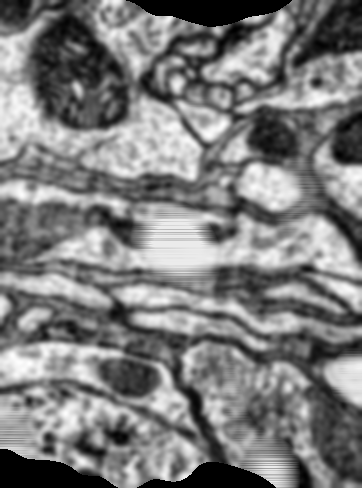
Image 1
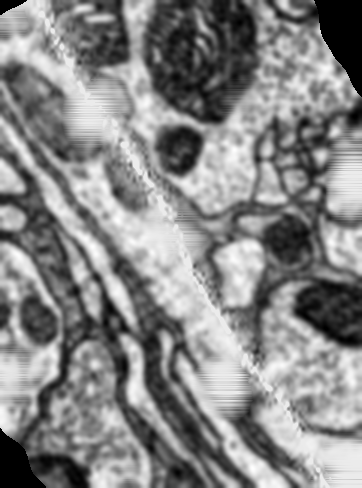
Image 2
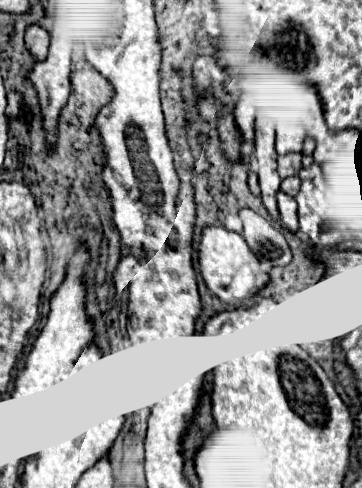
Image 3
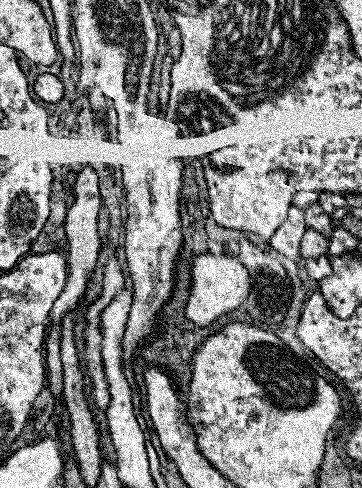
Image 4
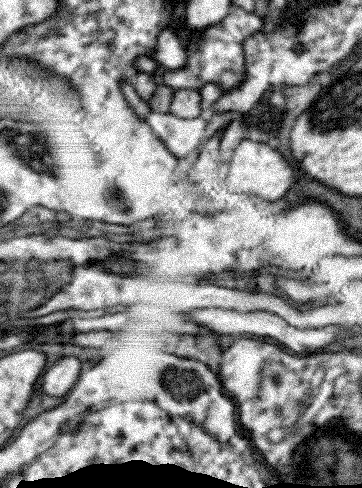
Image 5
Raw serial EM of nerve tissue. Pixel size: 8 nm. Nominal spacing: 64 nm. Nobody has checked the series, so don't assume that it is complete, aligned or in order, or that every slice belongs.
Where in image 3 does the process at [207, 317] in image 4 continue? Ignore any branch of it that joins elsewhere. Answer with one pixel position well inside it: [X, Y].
[232, 271]

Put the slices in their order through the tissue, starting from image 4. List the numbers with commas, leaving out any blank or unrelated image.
4, 2, 5, 1, 3

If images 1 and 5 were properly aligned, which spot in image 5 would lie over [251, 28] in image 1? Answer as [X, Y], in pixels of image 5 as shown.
[205, 25]

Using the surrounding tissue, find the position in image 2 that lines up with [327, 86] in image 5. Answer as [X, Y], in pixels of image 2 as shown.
[350, 287]

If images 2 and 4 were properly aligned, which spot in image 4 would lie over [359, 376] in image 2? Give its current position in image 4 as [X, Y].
[267, 438]

